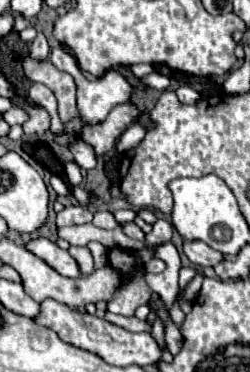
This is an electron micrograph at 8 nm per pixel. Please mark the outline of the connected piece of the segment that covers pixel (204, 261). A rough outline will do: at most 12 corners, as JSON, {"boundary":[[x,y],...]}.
{"boundary":[[184,241],[194,265],[214,267],[222,255],[202,241]]}

